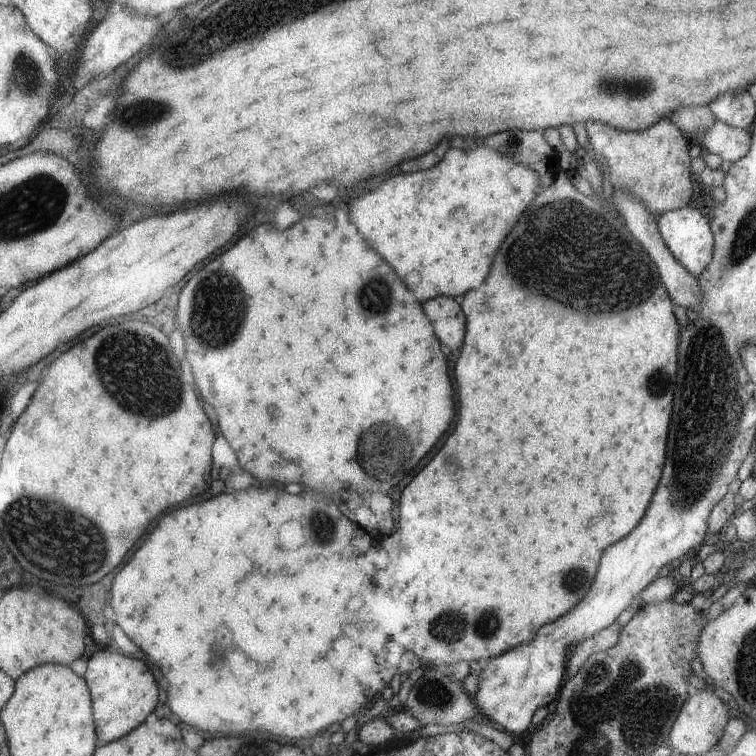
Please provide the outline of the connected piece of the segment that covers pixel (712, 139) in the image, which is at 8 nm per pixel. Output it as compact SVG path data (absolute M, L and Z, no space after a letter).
M716 120L701 134L699 144L703 150L707 148L710 153L718 154L722 160L733 163L750 150L751 133L747 129Z

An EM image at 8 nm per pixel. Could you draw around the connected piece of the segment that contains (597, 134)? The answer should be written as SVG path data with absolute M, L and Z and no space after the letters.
M662 118L644 130L614 130L607 123L585 122L590 146L603 154L608 161L613 188L632 193L643 205L657 216L685 207L692 198L692 178L688 153L692 144L687 136L672 124L670 118Z

